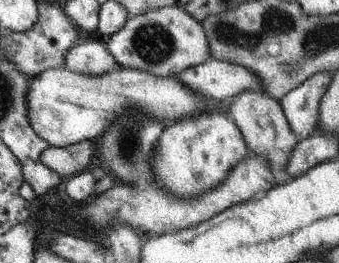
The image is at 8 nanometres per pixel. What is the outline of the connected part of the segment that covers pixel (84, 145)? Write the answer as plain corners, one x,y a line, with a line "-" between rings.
80,141
67,147
46,147
40,153
40,163
46,169
58,175
61,179
68,179
70,176
84,172
90,165
92,157
97,155
97,143

